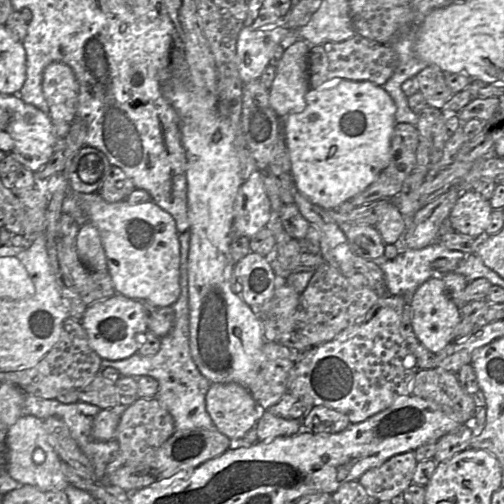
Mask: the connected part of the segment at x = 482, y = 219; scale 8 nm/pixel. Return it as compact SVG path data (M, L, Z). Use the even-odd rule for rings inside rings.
M472 189L464 190L448 216L445 228L477 237L485 233L492 211L489 200Z

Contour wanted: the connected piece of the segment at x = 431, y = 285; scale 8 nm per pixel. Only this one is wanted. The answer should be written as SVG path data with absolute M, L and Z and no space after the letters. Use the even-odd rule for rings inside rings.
M432 277L421 284L411 296L409 305L413 331L426 349L437 354L453 342L453 333L461 321L461 314L441 278Z

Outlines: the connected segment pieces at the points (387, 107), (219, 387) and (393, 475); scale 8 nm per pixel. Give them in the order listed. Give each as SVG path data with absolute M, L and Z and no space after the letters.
M333 79L320 88L310 88L303 111L281 121L297 191L325 210L362 193L389 163L395 113L390 95L370 81Z
M211 383L205 405L215 429L232 441L242 439L260 416L250 392L238 383Z
M414 451L396 454L381 466L367 470L358 479L358 482L370 496L373 496L378 501L396 501L400 499L401 494L411 485L417 463Z

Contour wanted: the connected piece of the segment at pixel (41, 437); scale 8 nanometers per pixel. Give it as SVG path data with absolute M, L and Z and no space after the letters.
M22 415L8 427L6 451L7 474L22 485L31 485L42 491L64 491L69 485L61 470L61 459L48 442L43 420Z

